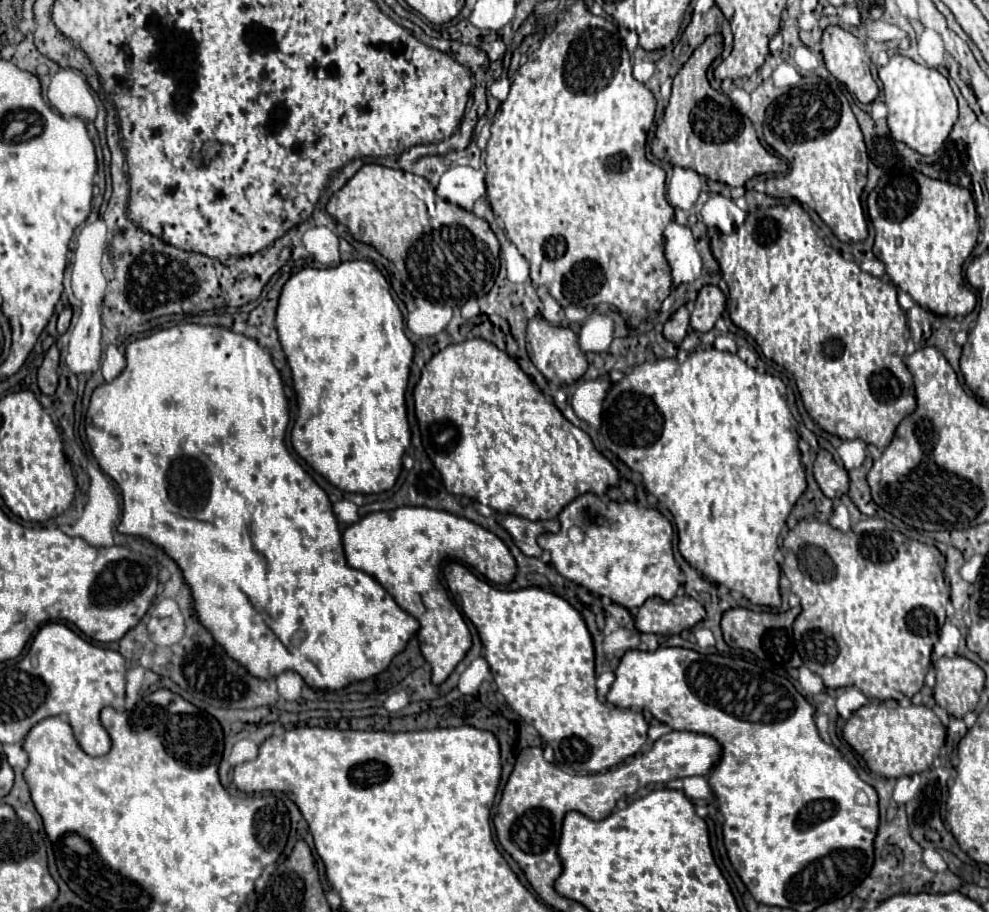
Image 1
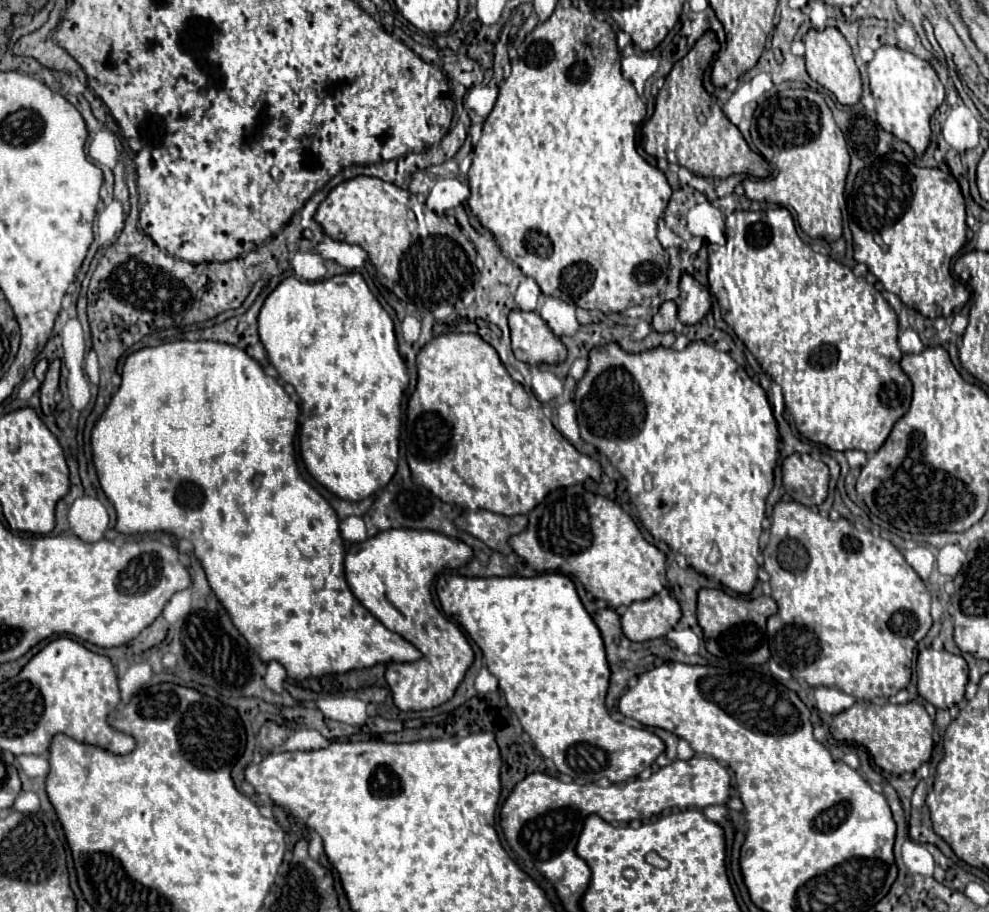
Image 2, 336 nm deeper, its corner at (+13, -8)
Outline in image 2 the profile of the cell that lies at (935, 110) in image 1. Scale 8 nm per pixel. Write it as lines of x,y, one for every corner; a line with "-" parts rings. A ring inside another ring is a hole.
883,45
875,51
873,61
869,61
867,73
877,103
877,123
897,139
909,143
917,155
923,155
931,137
929,119
945,99
945,89
931,63
909,51

